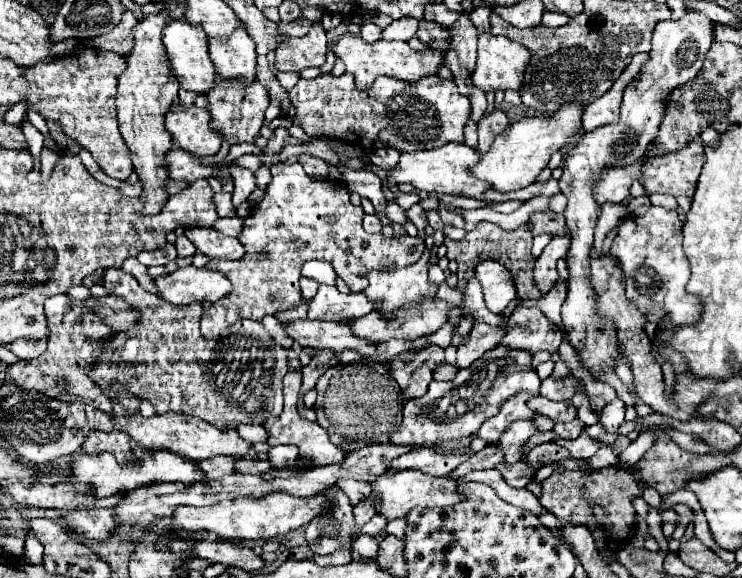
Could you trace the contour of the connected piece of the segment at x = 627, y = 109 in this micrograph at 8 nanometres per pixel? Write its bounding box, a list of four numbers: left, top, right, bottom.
[559,10,715,374]

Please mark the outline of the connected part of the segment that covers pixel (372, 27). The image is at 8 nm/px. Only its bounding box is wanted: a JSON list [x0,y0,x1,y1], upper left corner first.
[361,24,381,42]

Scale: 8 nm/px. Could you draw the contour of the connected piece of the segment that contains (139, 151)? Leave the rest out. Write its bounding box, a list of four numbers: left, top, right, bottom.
[117,12,179,214]

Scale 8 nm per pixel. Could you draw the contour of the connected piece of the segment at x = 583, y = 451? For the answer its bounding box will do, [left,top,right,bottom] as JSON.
[553,427,605,458]

